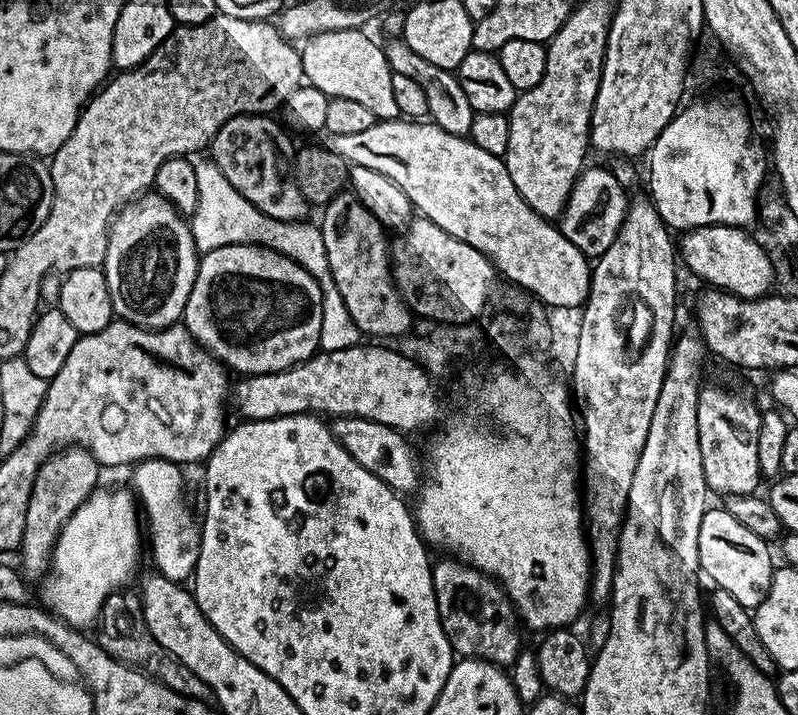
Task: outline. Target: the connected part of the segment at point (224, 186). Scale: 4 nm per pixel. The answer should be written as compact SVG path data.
M202 158L195 163L197 175L198 204L192 212L189 228L199 253L220 249L222 246L234 244L256 244L260 247L276 251L290 258L302 266L307 273L318 282L322 290L322 325L319 330L321 351L350 349L361 341L362 333L350 318L350 312L342 299L342 294L335 285L333 274L330 271L330 262L326 257L326 244L322 239L321 230L317 223L310 220L296 221L294 223L282 222L280 219L270 218L262 214L246 198L238 194L226 176L218 169L211 158Z

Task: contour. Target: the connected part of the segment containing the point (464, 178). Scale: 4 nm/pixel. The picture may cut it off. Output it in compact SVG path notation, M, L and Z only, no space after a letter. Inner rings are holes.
M401 118L398 120L376 120L368 129L362 130L358 134L338 134L331 137L330 147L334 154L338 154L343 160L347 160L349 165L370 166L370 170L378 170L378 174L386 174L386 178L390 178L390 182L394 182L394 186L398 186L398 190L402 190L402 194L406 194L406 198L410 198L413 209L423 219L434 222L434 226L442 226L442 230L446 230L446 234L450 234L454 238L458 238L462 242L474 246L474 250L481 252L507 283L515 284L516 287L524 289L529 296L539 300L541 304L547 306L549 309L579 309L584 301L587 300L588 283L592 280L589 257L584 256L582 250L578 250L578 246L574 246L574 242L570 242L562 235L559 227L551 219L537 214L528 205L526 198L522 198L522 194L518 194L518 189L514 187L514 182L510 182L510 174L506 170L503 159L494 154L486 154L486 150L482 150L482 147L476 145L468 136L447 133L446 130L440 129L433 122L425 122L420 118Z

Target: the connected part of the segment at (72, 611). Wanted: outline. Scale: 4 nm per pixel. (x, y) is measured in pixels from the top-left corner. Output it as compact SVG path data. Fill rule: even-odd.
M97 487L95 492L74 510L74 514L62 526L52 551L52 562L43 573L40 584L40 600L47 611L57 620L68 625L73 630L88 630L100 618L104 600L112 592L119 592L125 586L137 579L136 567L140 564L140 544L142 548L142 516L138 511L138 501L127 487L104 488Z

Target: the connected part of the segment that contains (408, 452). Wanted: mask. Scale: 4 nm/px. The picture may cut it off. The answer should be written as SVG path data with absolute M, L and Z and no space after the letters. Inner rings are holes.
M361 416L335 417L330 427L340 445L350 454L350 458L354 458L358 466L366 466L370 474L382 478L386 486L401 494L412 494L419 489L422 483L422 460L421 457L420 460L416 457L415 450L408 445L409 437L405 433Z

